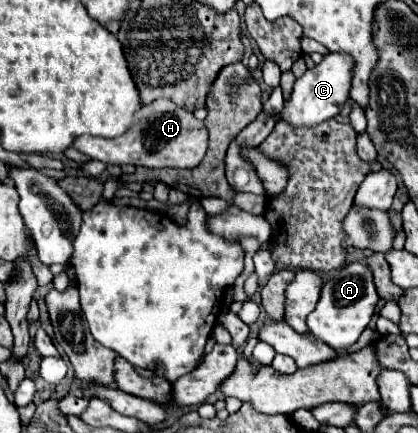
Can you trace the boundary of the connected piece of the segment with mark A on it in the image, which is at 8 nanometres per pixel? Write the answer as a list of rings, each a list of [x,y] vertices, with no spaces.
[[[361,262],[345,264],[343,268],[335,270],[327,278],[327,282],[321,290],[317,308],[307,316],[307,326],[315,338],[323,340],[331,348],[335,348],[335,350],[349,348],[351,344],[357,342],[361,332],[367,328],[377,302],[379,302],[379,294],[375,290],[373,274],[371,274],[369,266],[365,266]]]

